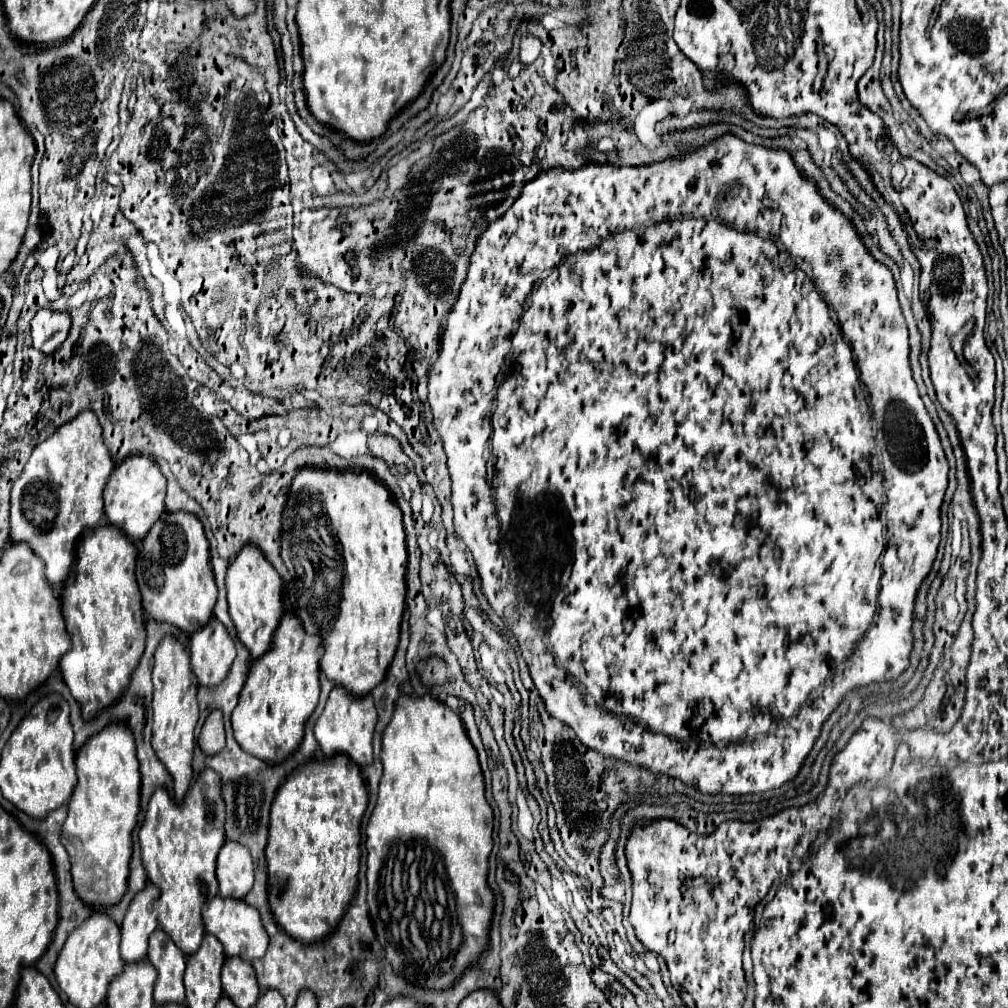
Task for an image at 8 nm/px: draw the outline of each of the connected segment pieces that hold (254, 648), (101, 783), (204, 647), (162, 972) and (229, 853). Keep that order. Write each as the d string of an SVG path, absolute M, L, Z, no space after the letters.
M243 546L241 554L229 562L227 570L227 604L229 616L237 628L239 640L249 648L251 658L259 658L269 650L273 632L283 614L283 580L273 570L271 562L265 562L265 554L257 546Z
M111 722L91 736L75 756L77 786L67 804L61 842L71 856L71 874L77 894L93 906L113 906L125 894L131 860L131 830L139 814L139 762L133 732Z
M211 618L189 640L191 670L201 686L219 684L235 658L235 644L231 642L225 626Z
M157 928L149 936L147 958L153 962L157 970L157 986L153 992L155 1002L181 1004L185 1000L185 988L183 988L185 954L173 944L173 940L161 928Z
M225 842L217 856L219 894L223 898L243 898L253 886L253 860L245 846Z

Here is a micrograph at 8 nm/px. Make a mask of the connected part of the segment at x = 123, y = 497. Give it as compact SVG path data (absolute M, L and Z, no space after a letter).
M141 454L127 456L113 470L103 492L107 520L113 526L121 528L125 536L129 536L131 540L143 540L149 528L161 518L161 514L165 512L163 498L165 498L165 476L161 474L159 466L151 458Z

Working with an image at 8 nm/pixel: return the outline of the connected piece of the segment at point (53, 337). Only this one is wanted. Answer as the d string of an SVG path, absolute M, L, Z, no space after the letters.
M51 310L37 312L37 316L31 320L33 348L43 354L53 354L53 350L57 350L65 342L69 326L71 318L65 312L51 312Z

